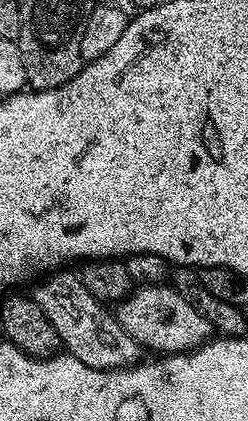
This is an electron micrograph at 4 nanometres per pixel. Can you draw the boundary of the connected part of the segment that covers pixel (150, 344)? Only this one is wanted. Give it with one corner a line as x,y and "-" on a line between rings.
168,283
142,284
134,287
133,291
116,305
117,321
139,342
142,349
153,354
172,354
175,352
192,352
200,348
206,340
214,335
215,330
199,314
194,307
187,304
186,299

